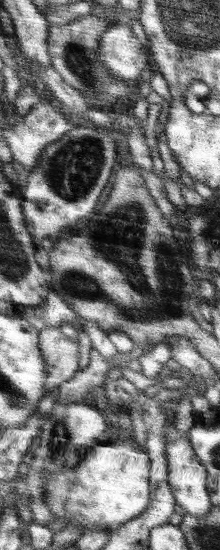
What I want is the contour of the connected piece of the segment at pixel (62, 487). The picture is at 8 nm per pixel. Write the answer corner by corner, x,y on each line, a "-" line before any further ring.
114,438
89,448
76,467
44,475
47,491
42,500
54,512
54,520
66,519
66,525
82,527
83,533
94,528
115,530
148,507
150,469
149,455
135,439

